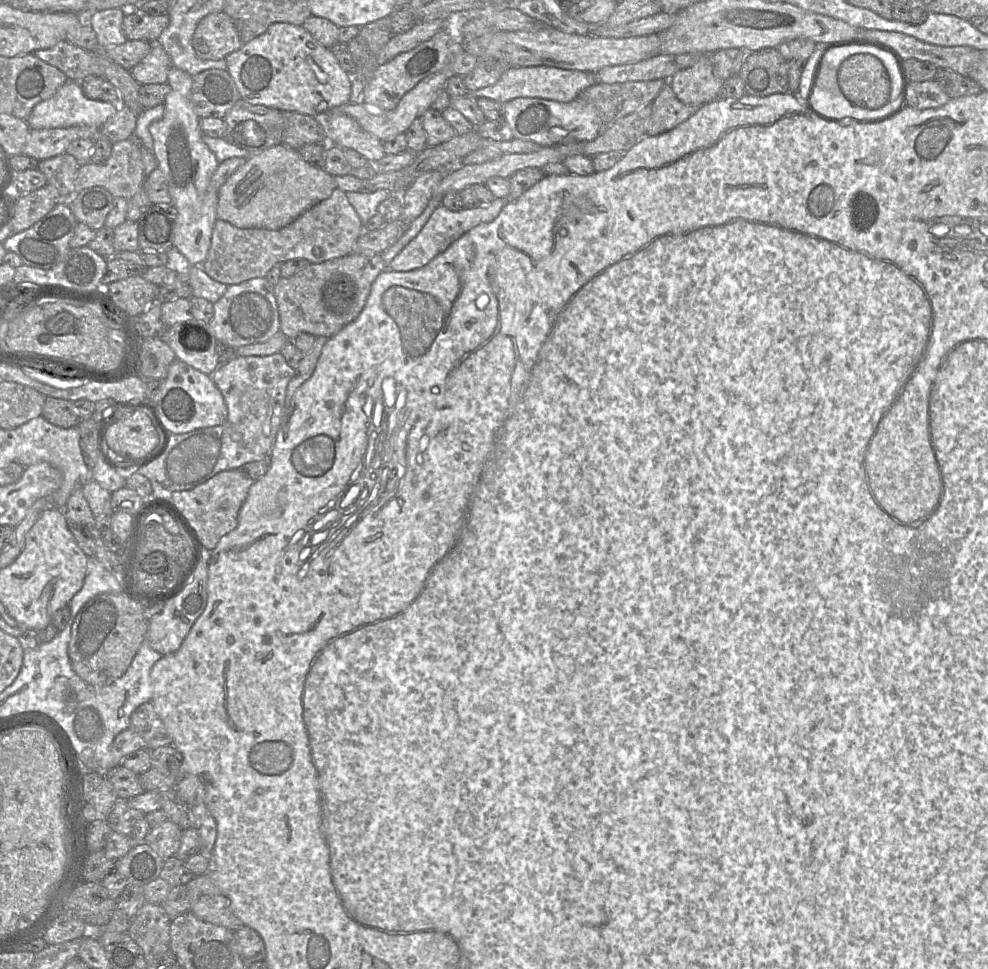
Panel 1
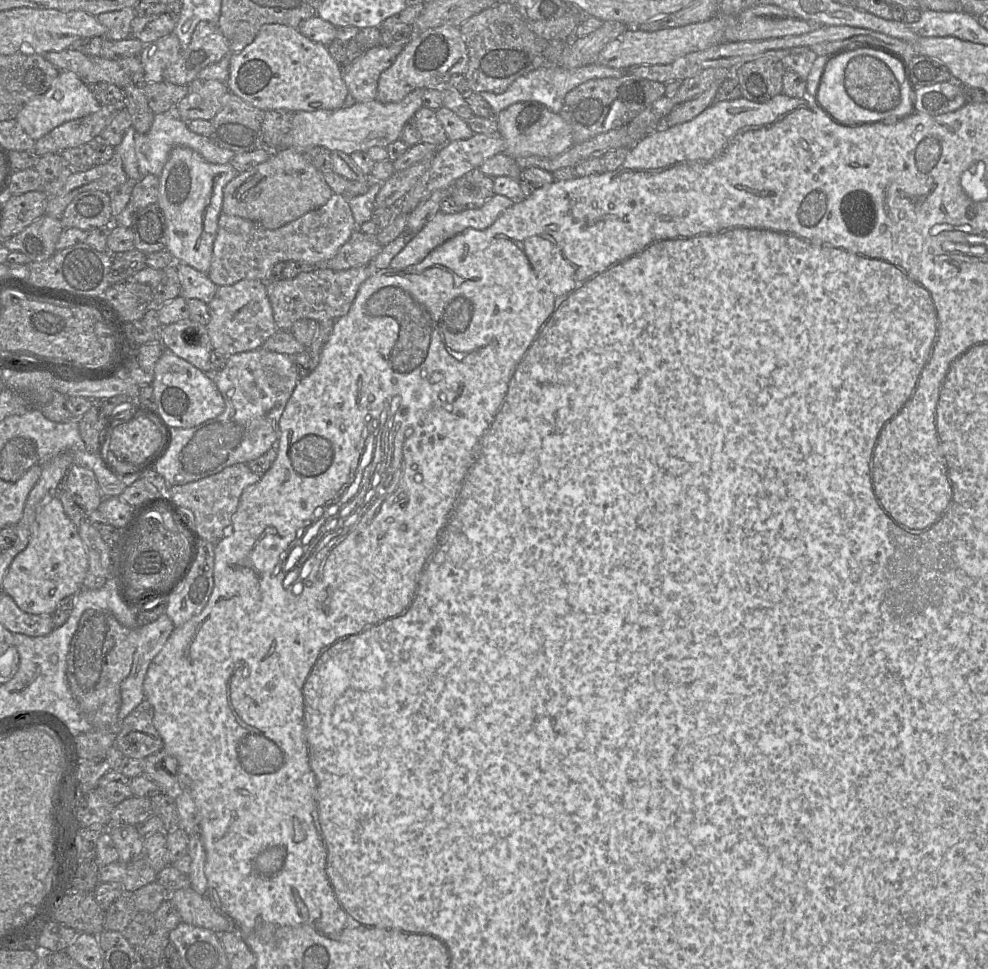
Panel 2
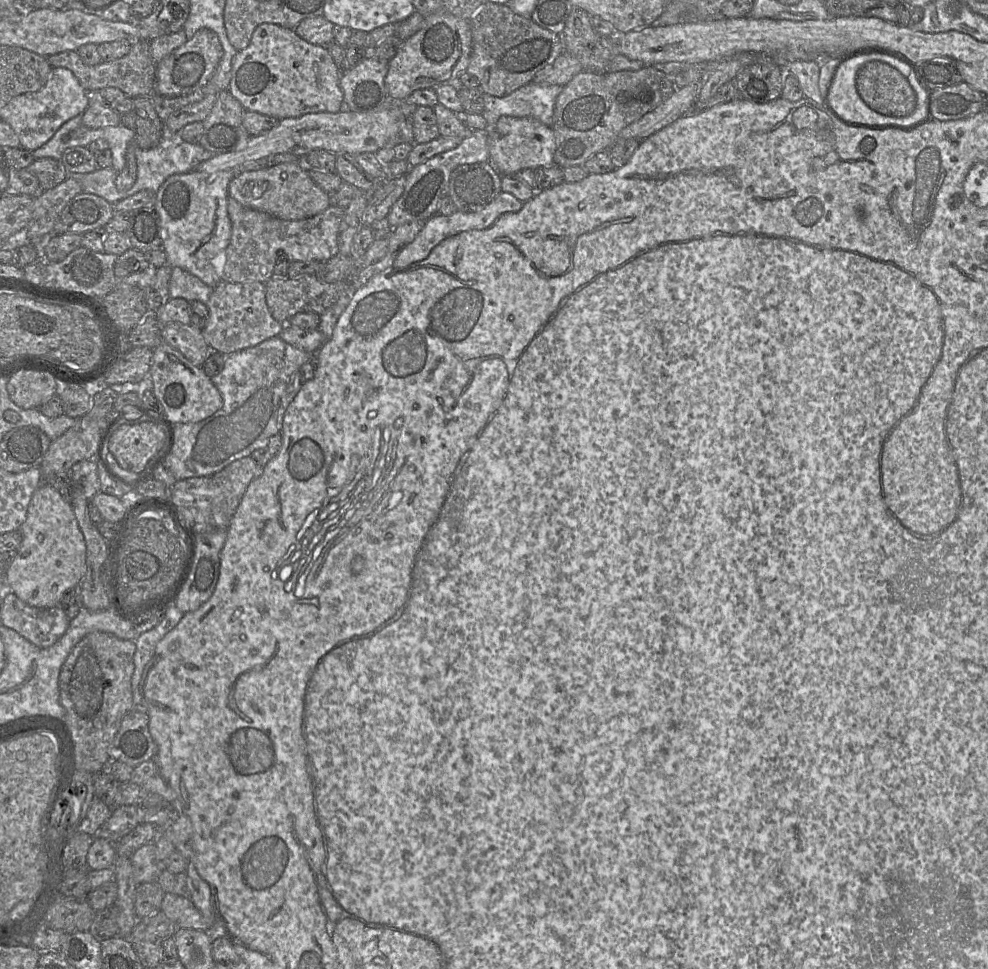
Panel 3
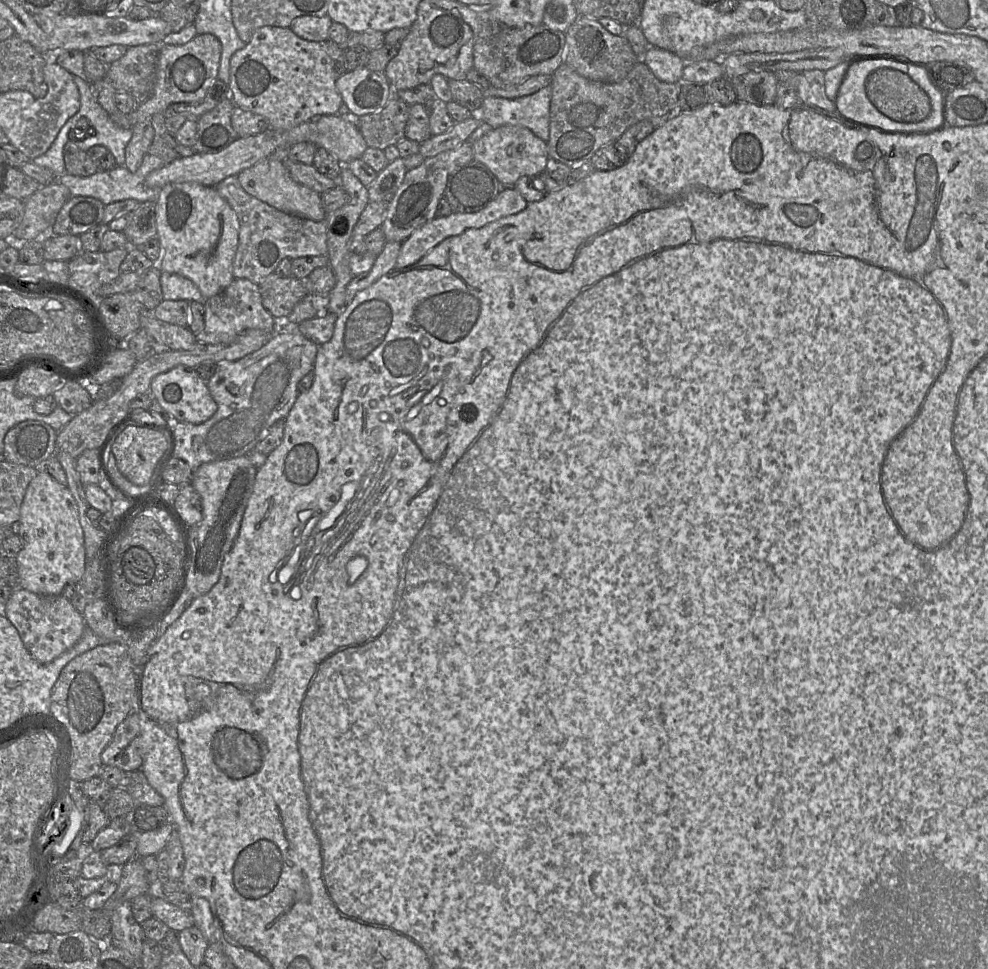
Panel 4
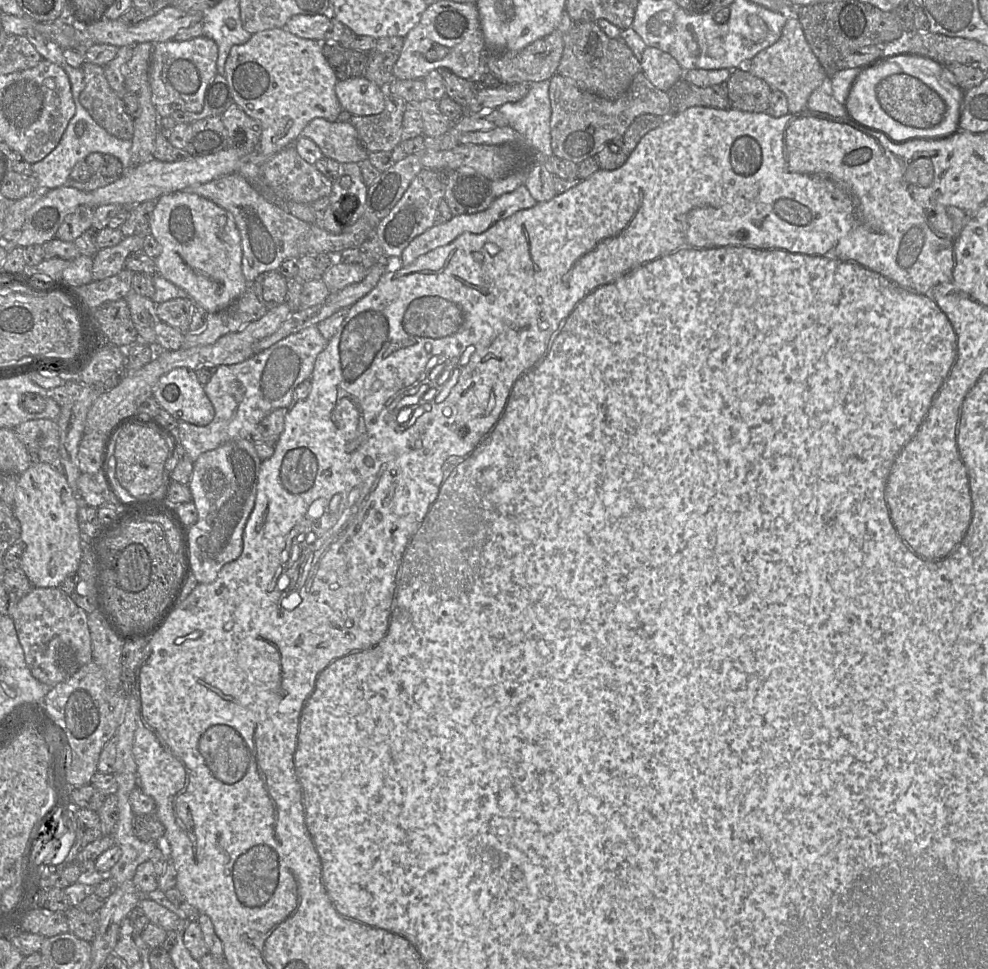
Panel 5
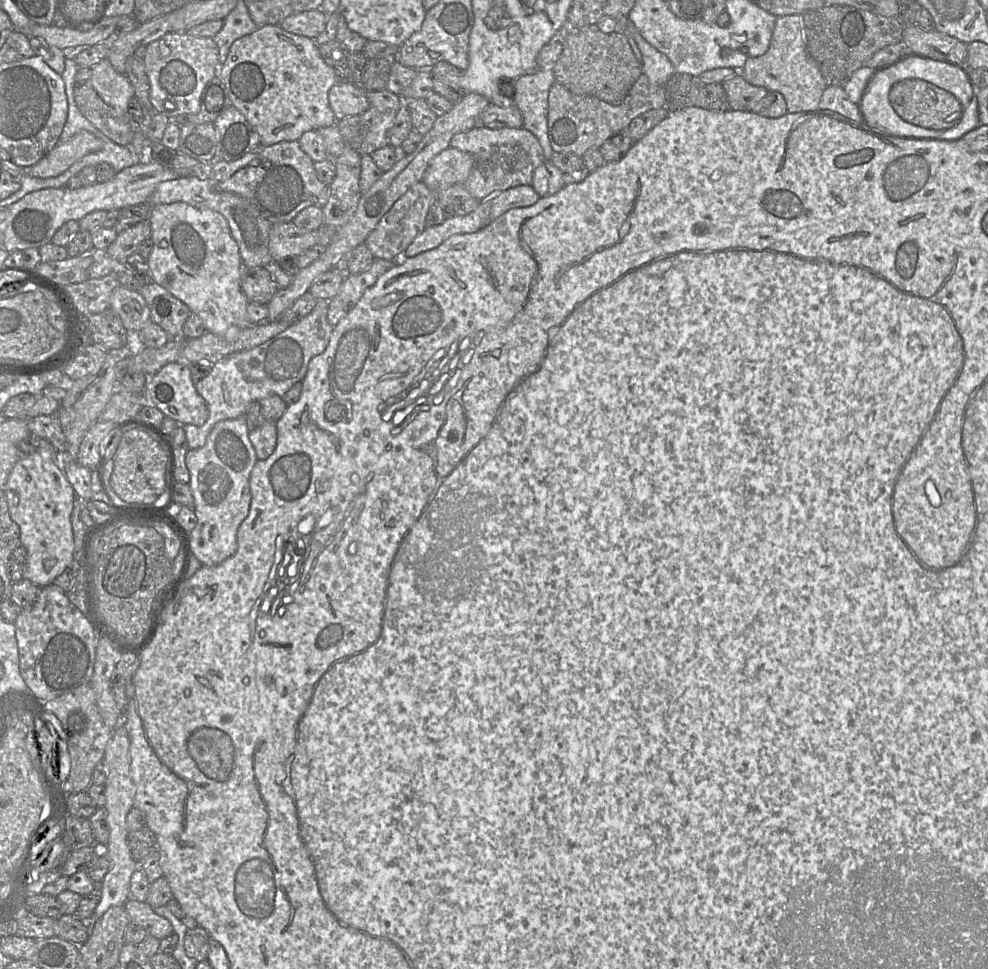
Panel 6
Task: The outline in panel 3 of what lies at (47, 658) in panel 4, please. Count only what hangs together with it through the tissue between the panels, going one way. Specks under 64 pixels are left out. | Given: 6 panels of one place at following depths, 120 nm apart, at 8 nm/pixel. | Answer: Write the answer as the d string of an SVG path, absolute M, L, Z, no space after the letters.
M6 583L1 607L1 624L40 648L56 643L69 627L70 619L60 606L31 607L12 593Z

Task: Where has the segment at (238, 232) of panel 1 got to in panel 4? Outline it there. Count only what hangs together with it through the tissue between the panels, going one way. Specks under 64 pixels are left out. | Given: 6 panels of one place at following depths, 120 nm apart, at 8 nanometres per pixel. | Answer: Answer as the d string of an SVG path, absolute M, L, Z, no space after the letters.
M231 176L215 187L218 194L234 210L239 221L239 241L233 261L235 279L248 279L260 284L274 273L284 258L316 257L327 255L327 228L323 221L312 221L279 211L249 195L239 183L237 176Z

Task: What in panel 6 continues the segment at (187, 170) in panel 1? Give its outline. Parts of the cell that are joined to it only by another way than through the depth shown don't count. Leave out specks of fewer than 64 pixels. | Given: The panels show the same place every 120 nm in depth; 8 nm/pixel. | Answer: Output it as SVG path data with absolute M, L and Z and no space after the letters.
M184 202L154 205L148 221L151 225L152 251L147 259L151 280L182 301L203 322L206 332L222 336L231 327L252 326L248 322L248 300L241 289L242 261L239 247L231 235L227 220L220 213L196 208Z

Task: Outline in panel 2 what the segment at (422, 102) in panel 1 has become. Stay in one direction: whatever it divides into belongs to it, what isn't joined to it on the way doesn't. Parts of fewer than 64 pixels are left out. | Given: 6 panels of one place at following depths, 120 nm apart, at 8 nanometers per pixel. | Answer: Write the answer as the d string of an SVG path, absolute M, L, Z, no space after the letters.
M415 89L396 103L381 103L375 99L356 102L348 108L337 110L297 111L294 113L290 131L283 136L282 148L304 151L320 146L347 155L356 151L366 152L372 147L386 148L400 139L405 123L423 106L423 90Z

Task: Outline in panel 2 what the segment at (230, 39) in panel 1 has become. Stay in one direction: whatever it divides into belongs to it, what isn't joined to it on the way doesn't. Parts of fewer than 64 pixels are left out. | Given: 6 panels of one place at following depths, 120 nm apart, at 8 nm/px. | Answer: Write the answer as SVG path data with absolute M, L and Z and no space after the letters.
M200 21L186 49L182 49L176 61L163 71L164 81L175 85L189 85L199 72L230 55L229 43L218 24Z

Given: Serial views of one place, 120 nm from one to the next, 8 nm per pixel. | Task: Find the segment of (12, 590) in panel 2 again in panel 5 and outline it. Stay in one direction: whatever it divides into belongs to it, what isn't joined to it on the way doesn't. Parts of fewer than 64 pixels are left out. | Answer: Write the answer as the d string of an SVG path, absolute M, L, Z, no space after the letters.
M48 463L31 464L17 482L13 511L21 525L24 543L20 569L35 588L59 588L69 575L75 575L82 558L78 510L80 497L71 489L65 475Z

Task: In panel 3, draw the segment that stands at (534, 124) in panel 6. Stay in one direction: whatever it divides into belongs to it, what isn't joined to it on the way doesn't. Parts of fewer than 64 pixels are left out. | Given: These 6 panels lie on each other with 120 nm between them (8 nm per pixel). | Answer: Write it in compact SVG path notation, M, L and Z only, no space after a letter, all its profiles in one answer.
M527 83L503 97L483 93L484 116L488 128L501 116L533 118L552 127L555 102L562 86Z

